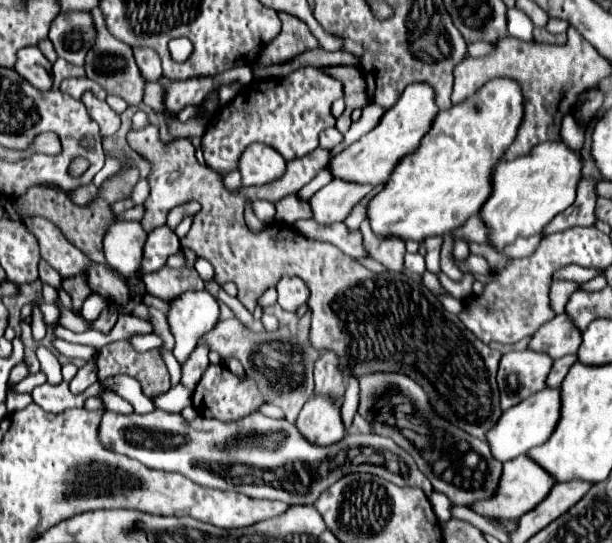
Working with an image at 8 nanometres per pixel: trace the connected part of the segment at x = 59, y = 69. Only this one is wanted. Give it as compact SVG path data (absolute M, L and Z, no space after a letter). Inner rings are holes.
M61 61L53 65L53 75L55 75L55 81L61 81L63 77L81 77L77 67L75 67L75 71L71 71L71 65L69 63L61 63Z

